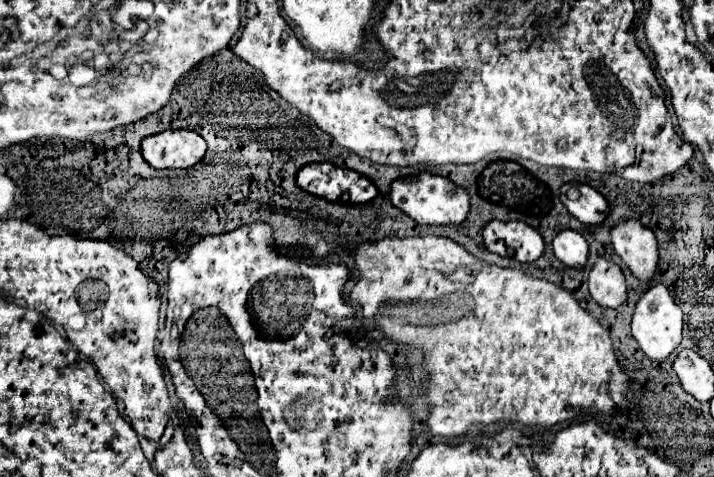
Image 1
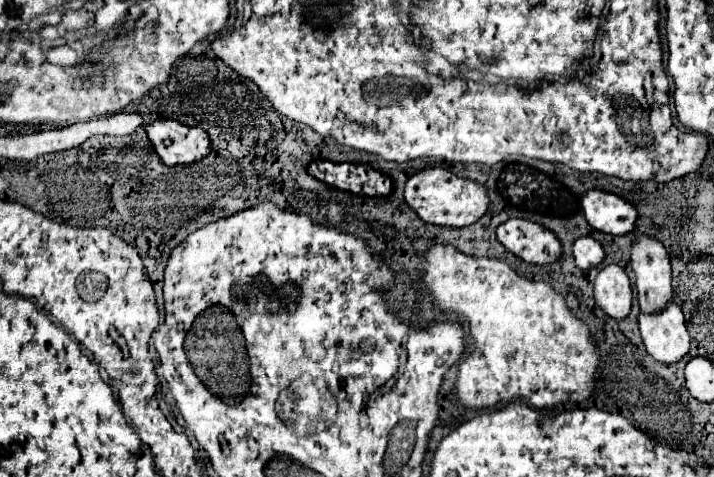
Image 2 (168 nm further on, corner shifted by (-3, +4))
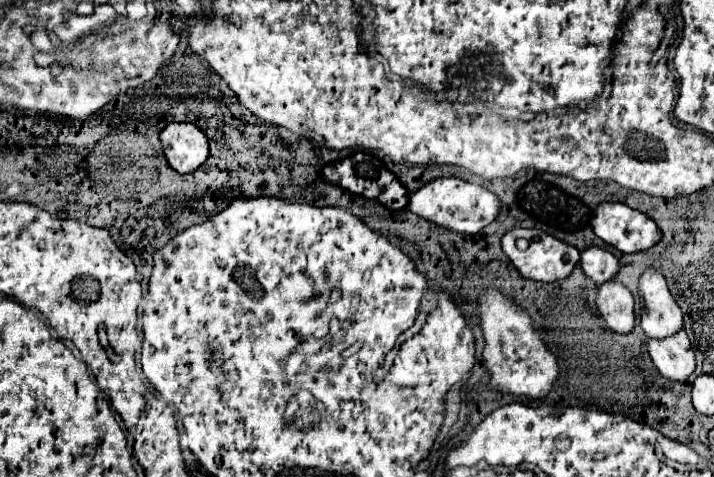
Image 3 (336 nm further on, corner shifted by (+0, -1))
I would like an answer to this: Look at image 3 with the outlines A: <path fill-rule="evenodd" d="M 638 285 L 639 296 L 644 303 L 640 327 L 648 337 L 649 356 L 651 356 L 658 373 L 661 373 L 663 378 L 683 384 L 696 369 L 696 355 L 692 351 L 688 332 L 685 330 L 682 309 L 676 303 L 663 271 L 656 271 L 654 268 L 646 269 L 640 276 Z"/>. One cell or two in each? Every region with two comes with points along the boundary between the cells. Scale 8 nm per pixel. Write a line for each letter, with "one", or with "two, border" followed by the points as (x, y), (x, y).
A: two, border (684, 329), (663, 339), (650, 338), (648, 340)

